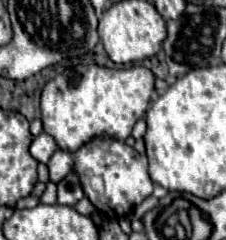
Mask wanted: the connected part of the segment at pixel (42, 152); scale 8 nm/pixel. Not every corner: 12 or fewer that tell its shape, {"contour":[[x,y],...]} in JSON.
{"contour":[[46,133],[32,141],[30,153],[46,163],[58,147]]}

